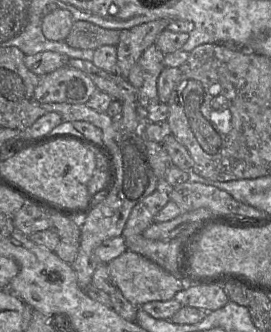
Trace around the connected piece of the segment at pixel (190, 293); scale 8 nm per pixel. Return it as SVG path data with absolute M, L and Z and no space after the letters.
M186 285L183 290L175 294L174 300L182 306L210 312L226 305L229 298L220 285Z

